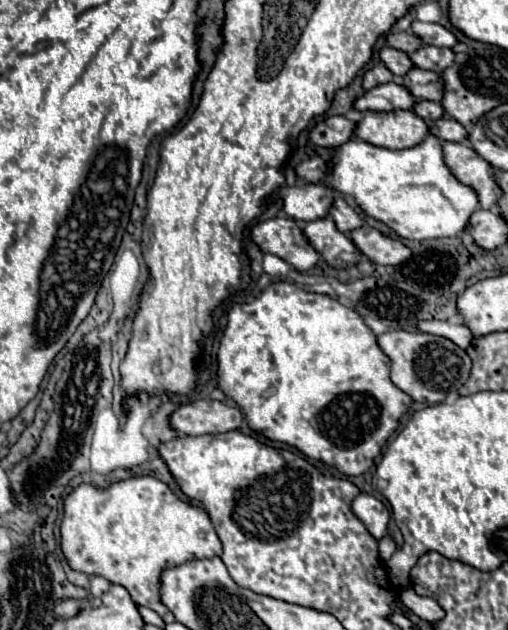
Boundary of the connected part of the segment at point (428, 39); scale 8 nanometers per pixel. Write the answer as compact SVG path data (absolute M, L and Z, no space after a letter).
M412 22L412 34L422 40L422 44L438 46L438 48L452 48L456 44L456 38L450 30L446 30L440 24L430 24L430 22Z

